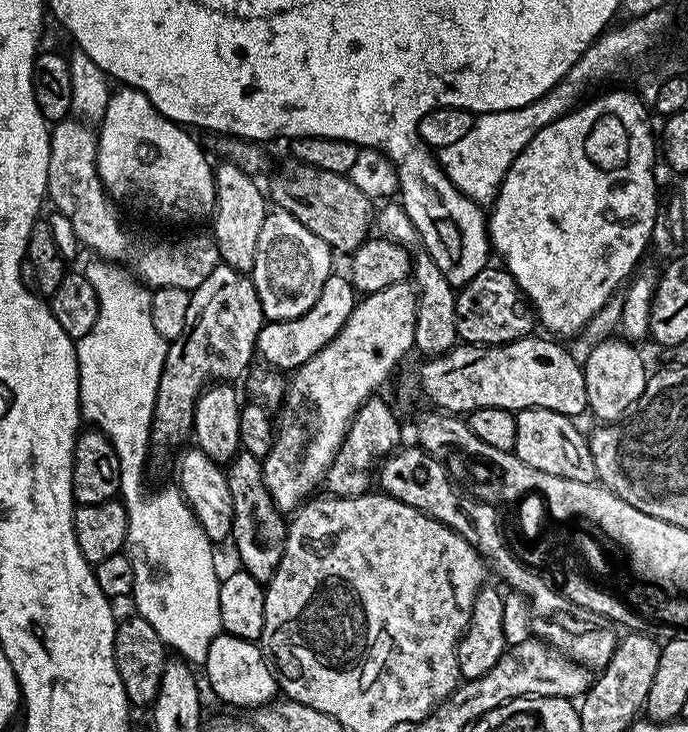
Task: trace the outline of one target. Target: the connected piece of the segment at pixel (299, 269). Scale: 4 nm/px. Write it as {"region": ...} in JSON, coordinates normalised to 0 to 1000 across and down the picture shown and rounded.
{"region":[[[411,287],[391,288],[381,303],[381,320],[375,320],[375,347],[369,347],[363,373],[385,439],[426,437],[445,429],[462,413],[474,380],[484,376],[483,354],[485,346],[477,333],[451,320],[433,298]]]}

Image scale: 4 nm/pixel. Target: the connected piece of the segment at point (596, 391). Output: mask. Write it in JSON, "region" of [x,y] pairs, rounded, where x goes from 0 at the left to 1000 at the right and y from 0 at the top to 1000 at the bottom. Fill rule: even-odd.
{"region":[[[888,462],[876,466],[872,471],[863,473],[856,492],[846,501],[849,515],[852,516],[852,538],[855,540],[855,556],[859,567],[868,568],[872,577],[894,577],[907,572],[914,563],[923,557],[933,533],[939,527],[945,508],[936,504],[936,492],[930,488],[930,481],[923,469],[914,467],[906,462]]]}

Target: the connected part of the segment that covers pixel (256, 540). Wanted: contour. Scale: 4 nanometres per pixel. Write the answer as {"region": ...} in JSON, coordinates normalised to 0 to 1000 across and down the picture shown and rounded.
{"region":[[[347,616],[328,635],[334,680],[337,682],[337,731],[336,742],[343,742],[343,760],[349,764],[347,775],[363,784],[376,798],[388,799],[397,784],[404,779],[404,768],[410,765],[413,742],[419,734],[419,717],[400,686],[395,684],[390,665],[384,661],[384,637],[379,624],[358,616]]]}

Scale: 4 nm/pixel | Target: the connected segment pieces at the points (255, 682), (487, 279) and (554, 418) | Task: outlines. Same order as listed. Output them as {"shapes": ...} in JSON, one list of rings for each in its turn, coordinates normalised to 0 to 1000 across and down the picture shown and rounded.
{"shapes":[[[[330,866],[314,869],[311,877],[305,877],[305,893],[299,893],[294,918],[302,922],[302,934],[308,939],[310,948],[343,967],[371,970],[403,955],[401,919],[382,889],[365,874]]],[[[731,365],[703,366],[663,400],[663,456],[676,470],[740,470],[775,458],[781,443],[767,406]]],[[[762,557],[749,564],[753,593],[750,594],[749,619],[765,637],[776,637],[776,642],[794,642],[794,648],[811,648],[811,653],[834,653],[834,658],[858,658],[866,656],[863,626],[858,620],[858,609],[850,592],[837,586],[839,575],[823,566],[811,566],[811,560],[792,557]]]]}

